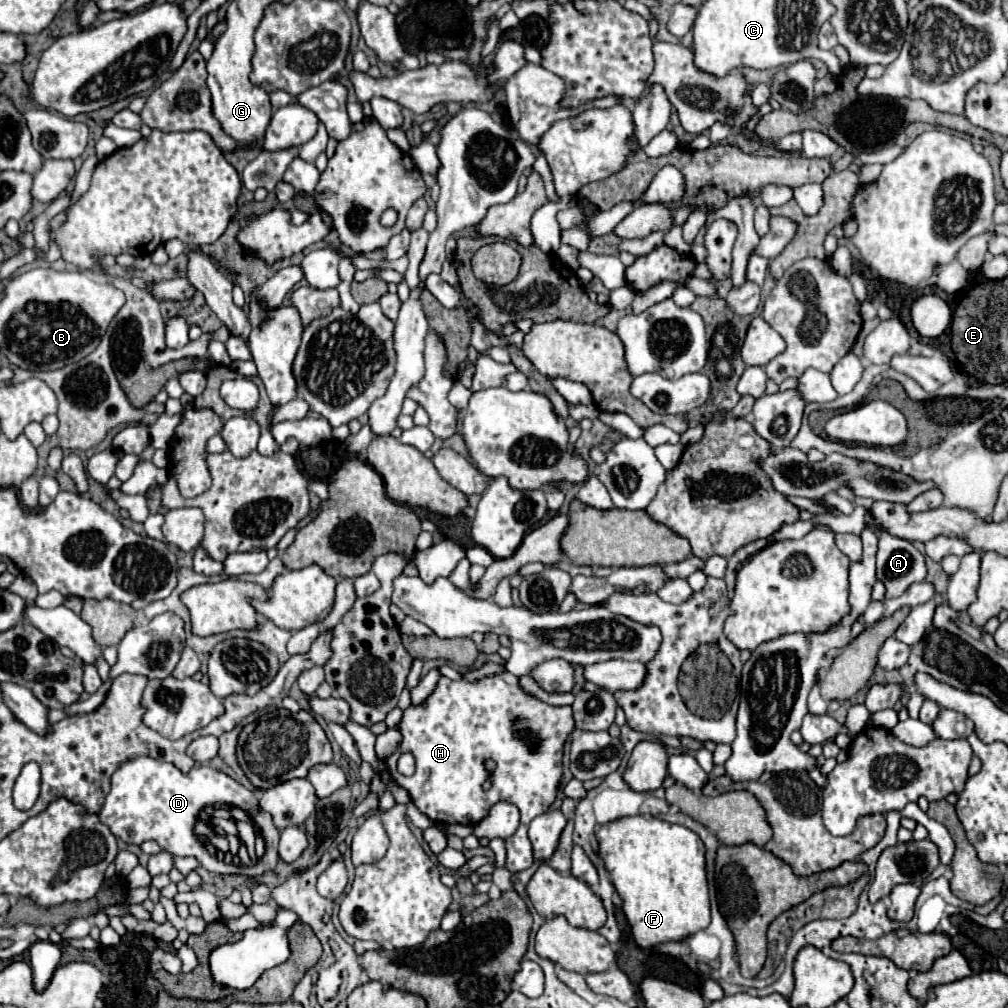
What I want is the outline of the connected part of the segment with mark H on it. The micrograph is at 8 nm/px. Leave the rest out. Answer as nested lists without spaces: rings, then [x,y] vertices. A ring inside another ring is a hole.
[[[489,662],[479,670],[465,672],[461,680],[441,678],[435,692],[425,702],[421,702],[419,706],[409,706],[403,712],[403,718],[399,722],[401,742],[399,742],[397,750],[389,758],[385,758],[385,764],[387,764],[391,778],[399,786],[409,790],[409,796],[415,802],[415,806],[423,814],[427,814],[433,822],[459,822],[459,824],[473,826],[485,818],[487,810],[493,804],[497,804],[501,800],[515,804],[521,812],[521,824],[519,824],[519,830],[511,838],[505,840],[507,842],[505,868],[511,872],[521,872],[533,864],[533,848],[531,848],[531,842],[527,836],[529,822],[535,816],[547,812],[555,800],[557,786],[561,780],[563,744],[567,740],[567,734],[575,728],[575,722],[573,722],[571,706],[557,708],[557,706],[549,706],[549,704],[529,696],[527,692],[523,692],[519,688],[517,678],[503,670],[505,670],[503,664]],[[527,734],[533,734],[535,740],[527,740]],[[405,750],[413,752],[417,758],[417,768],[411,778],[399,774],[397,766],[395,766],[399,754],[403,754]],[[487,758],[493,758],[497,762],[497,768],[495,768],[493,786],[491,786],[491,790],[485,792],[483,782],[487,778],[487,770],[485,770],[483,762]]]

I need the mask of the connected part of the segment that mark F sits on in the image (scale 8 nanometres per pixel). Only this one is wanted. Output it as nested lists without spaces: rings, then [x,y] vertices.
[[[623,816],[599,826],[597,838],[597,852],[623,900],[623,912],[641,948],[683,940],[709,926],[705,846],[693,830],[653,816]]]

